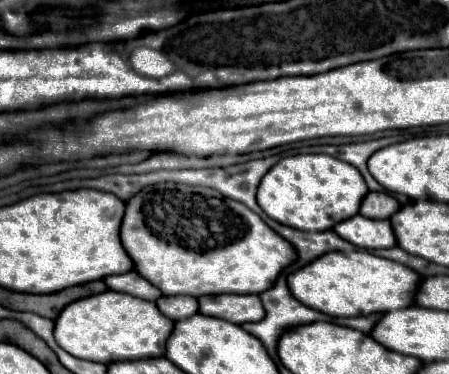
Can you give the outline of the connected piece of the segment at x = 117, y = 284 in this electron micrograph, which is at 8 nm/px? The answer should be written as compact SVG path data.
M128 271L122 275L108 275L108 277L104 277L104 283L112 291L122 291L122 293L146 299L146 301L156 301L162 295L160 289L156 289L152 283L144 281L144 277L140 277L134 271Z

